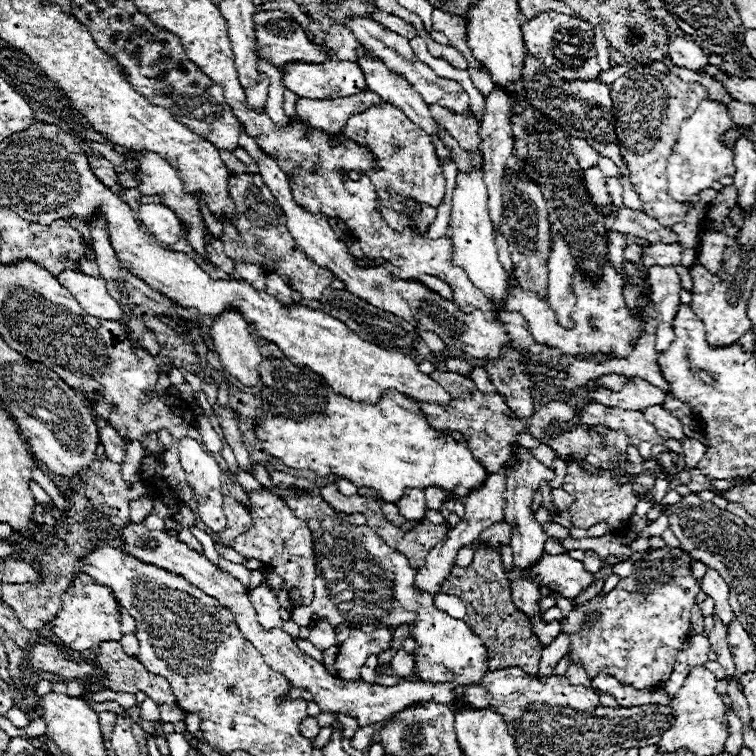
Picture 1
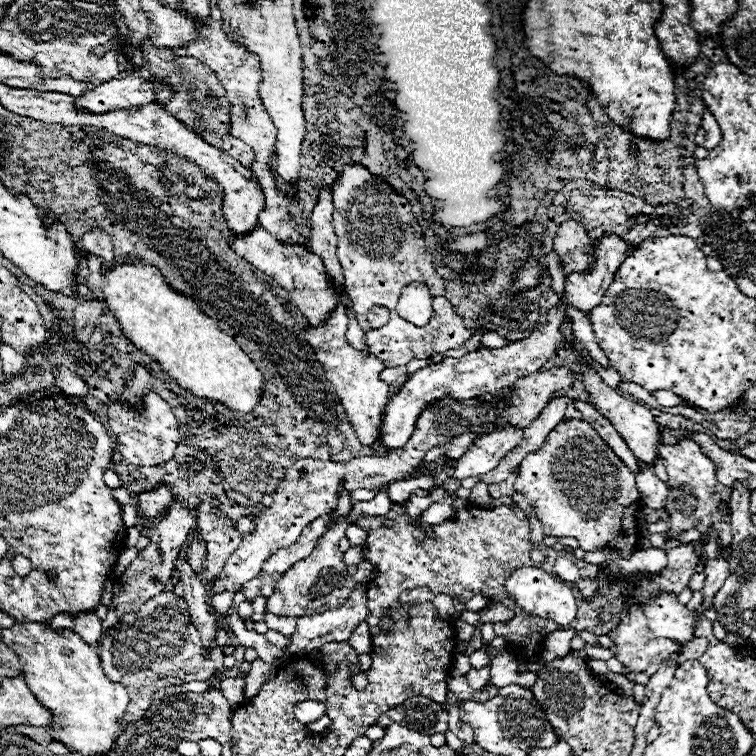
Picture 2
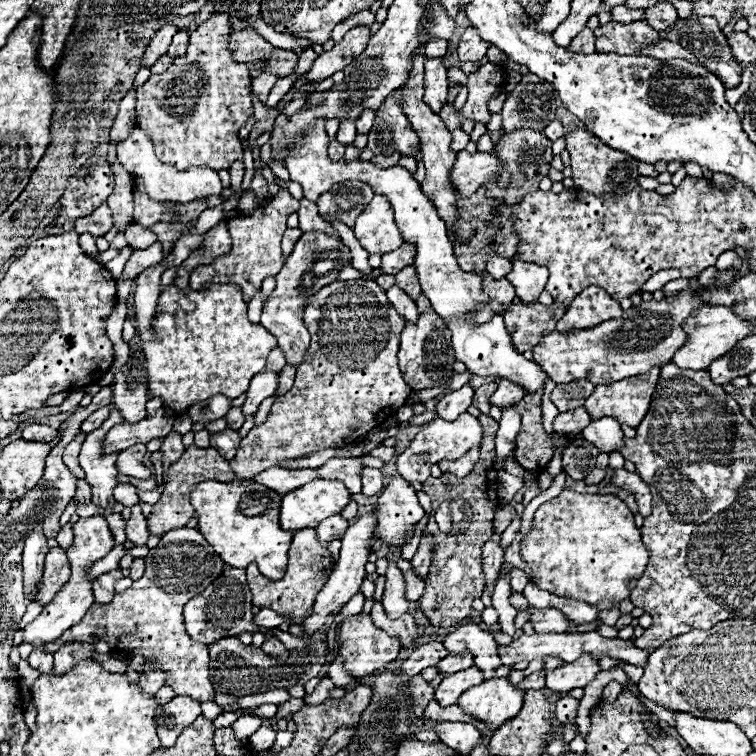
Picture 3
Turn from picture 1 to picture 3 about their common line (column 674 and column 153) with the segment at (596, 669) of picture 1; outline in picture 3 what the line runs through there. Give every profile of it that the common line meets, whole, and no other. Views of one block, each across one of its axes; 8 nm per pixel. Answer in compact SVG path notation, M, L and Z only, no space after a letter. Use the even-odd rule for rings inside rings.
M180 528L166 534L156 548L146 556L146 572L136 580L126 592L116 594L110 604L92 604L86 616L60 636L60 640L46 644L44 650L56 652L64 642L76 640L86 644L94 642L94 632L104 628L106 640L112 650L150 656L160 664L166 674L166 686L170 686L178 696L190 696L196 702L212 702L214 688L208 678L208 646L192 640L182 624L180 610L184 604L206 590L224 572L222 558L204 540L204 536L194 528Z

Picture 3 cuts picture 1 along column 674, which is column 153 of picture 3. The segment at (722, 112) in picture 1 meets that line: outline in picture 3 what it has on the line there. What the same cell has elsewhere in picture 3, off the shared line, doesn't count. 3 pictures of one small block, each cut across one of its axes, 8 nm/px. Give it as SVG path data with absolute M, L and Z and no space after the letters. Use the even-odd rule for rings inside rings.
M132 128L132 132L118 142L116 146L118 150L118 160L120 164L126 168L126 172L132 178L140 178L144 182L146 194L152 200L174 200L174 202L192 202L196 198L202 196L212 196L212 194L220 194L222 192L222 184L218 178L218 172L214 172L212 168L188 168L188 170L176 170L174 166L162 164L156 154L154 154L154 144L150 140L150 134L142 128Z

